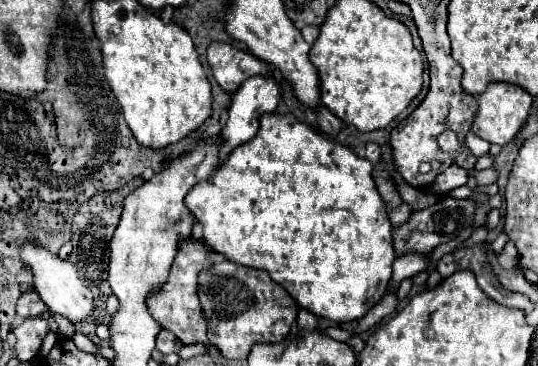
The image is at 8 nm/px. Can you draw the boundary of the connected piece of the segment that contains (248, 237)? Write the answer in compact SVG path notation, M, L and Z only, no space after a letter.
M268 113L264 117L260 117L260 129L256 133L254 139L242 143L240 147L236 147L230 157L226 159L226 163L222 163L218 167L218 171L214 173L212 179L198 183L186 197L186 205L188 209L192 209L196 221L200 221L204 225L204 243L210 245L212 249L216 249L218 253L226 255L230 261L252 267L252 269L264 269L272 281L276 281L278 285L282 285L290 297L304 309L336 321L336 323L346 323L346 321L354 321L360 319L372 305L376 305L376 301L380 301L380 297L384 295L388 281L392 277L392 261L396 259L394 253L394 245L392 245L392 225L388 221L388 213L386 213L386 205L376 189L376 181L372 177L372 163L368 159L358 157L350 147L340 145L338 141L314 131L310 125L304 125L300 121L296 121L296 117L292 113Z

